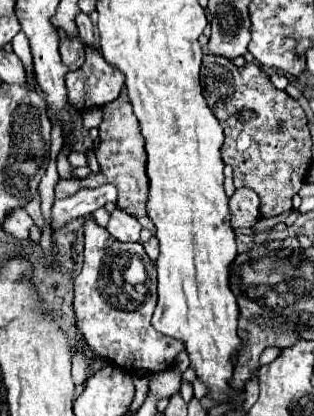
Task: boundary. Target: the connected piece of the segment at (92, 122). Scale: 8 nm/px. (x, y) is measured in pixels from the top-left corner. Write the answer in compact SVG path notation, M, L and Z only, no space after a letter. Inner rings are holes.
M89 108L87 112L83 112L83 126L85 126L87 130L97 128L97 126L101 124L101 118L103 118L101 108Z

